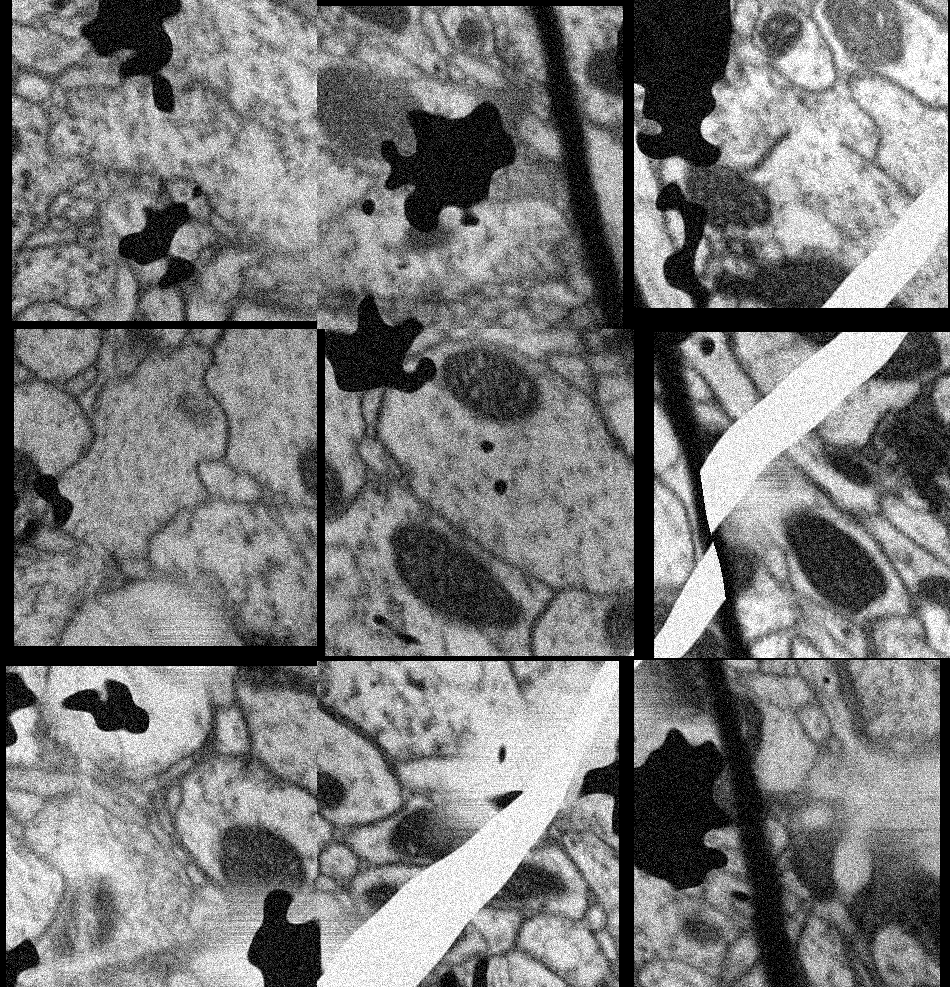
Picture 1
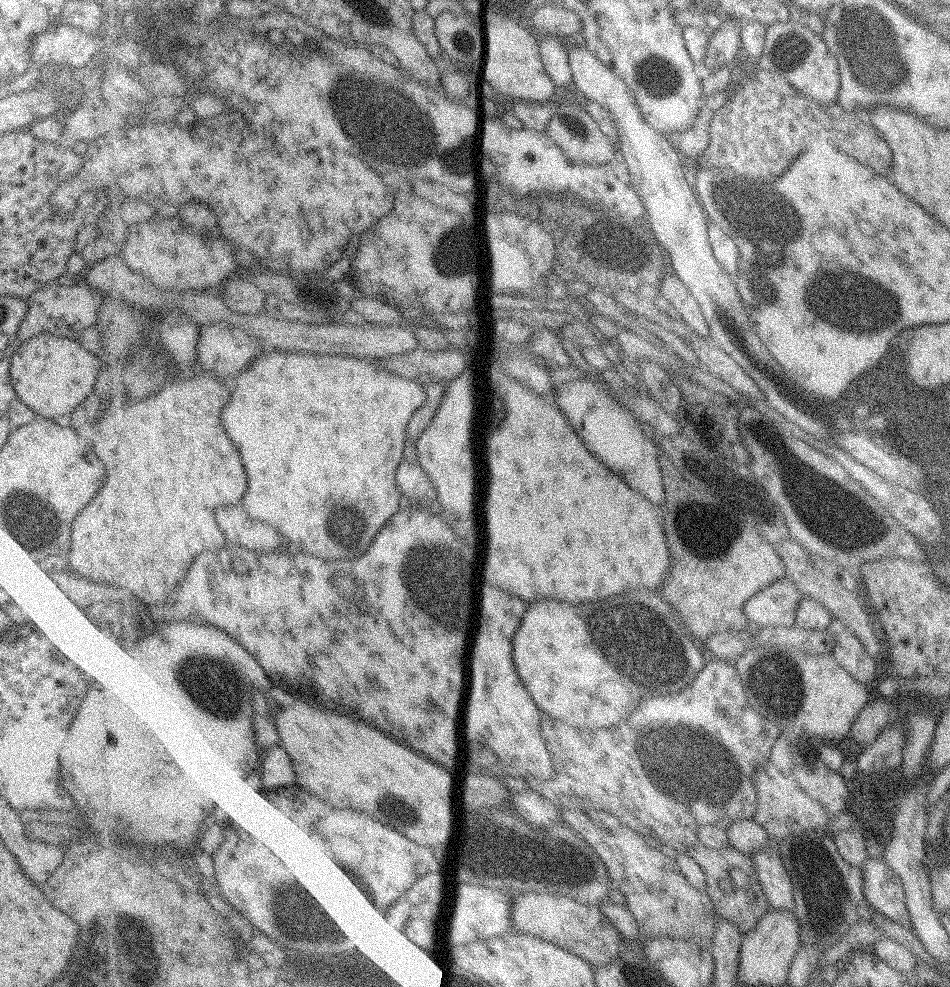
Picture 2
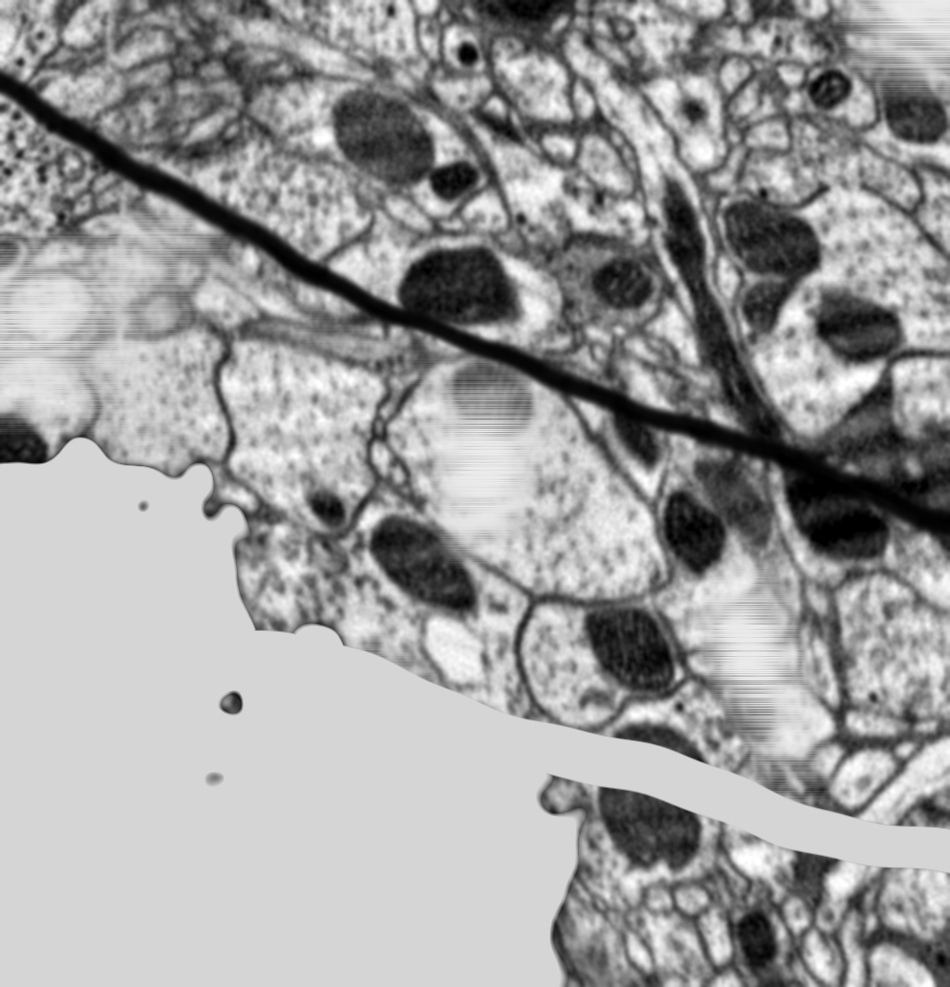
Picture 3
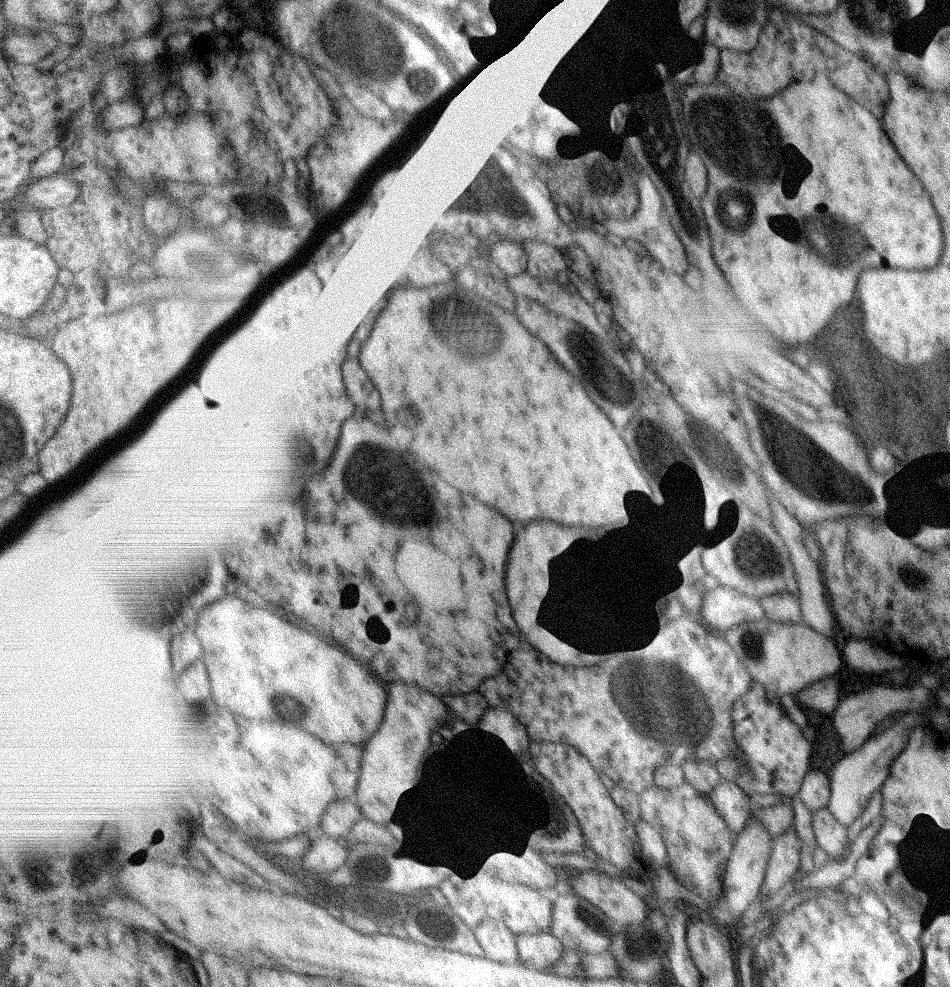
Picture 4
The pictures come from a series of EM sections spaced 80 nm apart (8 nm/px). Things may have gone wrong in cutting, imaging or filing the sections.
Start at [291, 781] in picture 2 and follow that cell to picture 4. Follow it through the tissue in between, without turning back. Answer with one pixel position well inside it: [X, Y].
[195, 685]

